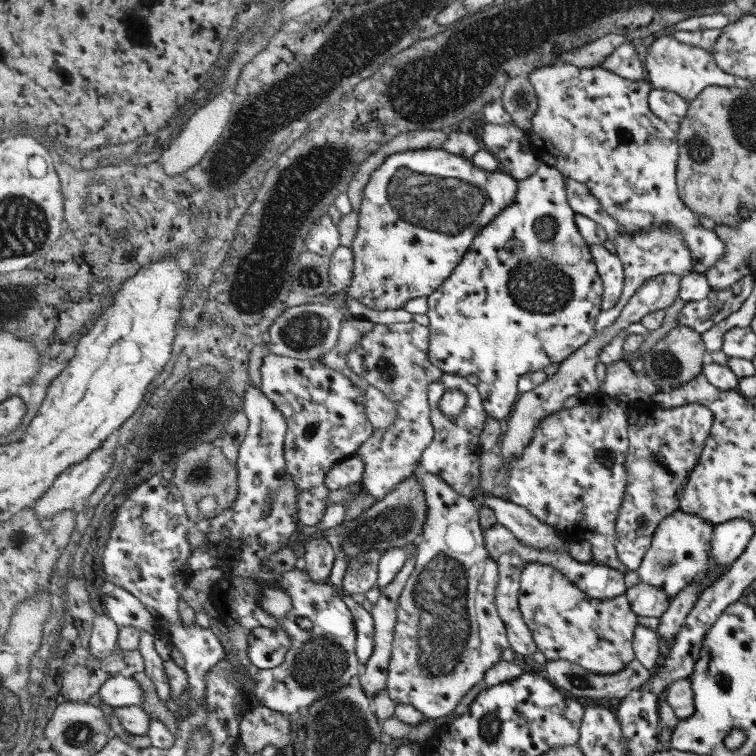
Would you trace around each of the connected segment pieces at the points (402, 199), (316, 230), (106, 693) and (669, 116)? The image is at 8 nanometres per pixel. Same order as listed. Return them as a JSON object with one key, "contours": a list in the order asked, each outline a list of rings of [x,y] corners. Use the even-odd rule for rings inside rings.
{"contours":[[[[420,148],[419,150],[409,150],[409,152],[400,152],[388,156],[382,165],[373,171],[370,181],[365,188],[365,197],[363,197],[360,213],[359,213],[359,230],[354,238],[352,249],[355,259],[353,269],[354,279],[349,288],[346,288],[345,294],[355,298],[365,306],[373,310],[399,310],[405,308],[405,305],[414,298],[422,296],[431,296],[435,293],[445,281],[455,272],[457,265],[463,260],[463,257],[469,252],[471,244],[487,226],[496,220],[496,216],[504,212],[509,205],[516,200],[517,194],[520,192],[519,180],[513,175],[499,171],[487,171],[477,166],[472,160],[457,156],[441,148]]],[[[323,215],[307,236],[308,250],[331,257],[335,250],[342,245],[340,238],[339,227],[331,222],[328,215]]],[[[119,673],[99,689],[96,702],[104,704],[110,710],[116,707],[141,706],[143,702],[141,683],[135,680],[134,676],[125,678]]],[[[652,89],[649,97],[650,106],[655,114],[665,122],[677,127],[683,122],[690,109],[690,103],[680,94],[670,90]]]]}

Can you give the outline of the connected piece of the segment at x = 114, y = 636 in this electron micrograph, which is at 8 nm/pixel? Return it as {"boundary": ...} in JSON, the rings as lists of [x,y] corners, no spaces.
{"boundary":[[[101,609],[91,619],[90,651],[97,658],[109,656],[118,646],[120,626]]]}

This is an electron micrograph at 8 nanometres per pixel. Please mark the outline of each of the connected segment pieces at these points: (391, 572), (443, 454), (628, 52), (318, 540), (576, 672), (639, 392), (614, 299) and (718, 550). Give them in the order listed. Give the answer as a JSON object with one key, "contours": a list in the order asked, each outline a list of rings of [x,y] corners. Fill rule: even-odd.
{"contours":[[[[403,547],[391,548],[383,552],[383,556],[379,560],[377,584],[369,592],[363,593],[371,606],[374,606],[379,599],[381,589],[395,580],[395,577],[401,572],[407,561],[407,553],[405,553]]],[[[445,373],[441,380],[437,380],[437,382],[433,382],[429,386],[428,400],[432,408],[432,423],[434,424],[435,434],[432,445],[423,453],[420,465],[427,471],[439,475],[450,485],[453,485],[455,490],[471,499],[481,474],[479,442],[483,431],[485,431],[485,424],[488,419],[484,398],[478,390],[478,386],[473,386],[467,378]],[[451,390],[461,390],[467,395],[467,406],[465,406],[461,415],[454,420],[447,419],[439,409],[443,396]]],[[[626,43],[624,46],[619,46],[617,51],[613,51],[602,66],[631,80],[647,80],[643,49],[643,45]]],[[[314,536],[307,542],[306,558],[302,567],[315,582],[330,580],[336,563],[336,546],[323,536]]],[[[547,660],[545,663],[547,678],[557,687],[563,688],[571,694],[571,696],[579,696],[579,698],[611,698],[614,700],[623,700],[629,696],[634,690],[639,690],[650,678],[651,672],[643,666],[640,660],[632,660],[627,668],[615,674],[595,674],[590,670],[585,670],[583,666],[573,664],[568,660]]],[[[623,360],[607,365],[604,370],[608,376],[599,386],[599,391],[611,400],[620,395],[629,397],[631,401],[648,400],[661,391],[659,384],[647,379],[644,372],[635,374],[630,364]]],[[[591,244],[592,255],[604,281],[603,310],[612,309],[623,296],[626,272],[621,257],[609,252],[602,244]]],[[[743,518],[717,525],[710,555],[720,567],[729,568],[745,550],[753,533],[754,528],[751,521]]]]}

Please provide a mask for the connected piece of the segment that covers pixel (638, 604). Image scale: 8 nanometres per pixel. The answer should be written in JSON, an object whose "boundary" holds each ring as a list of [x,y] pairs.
{"boundary":[[[643,582],[628,588],[626,594],[637,615],[655,618],[661,618],[673,600],[664,590]]]}

